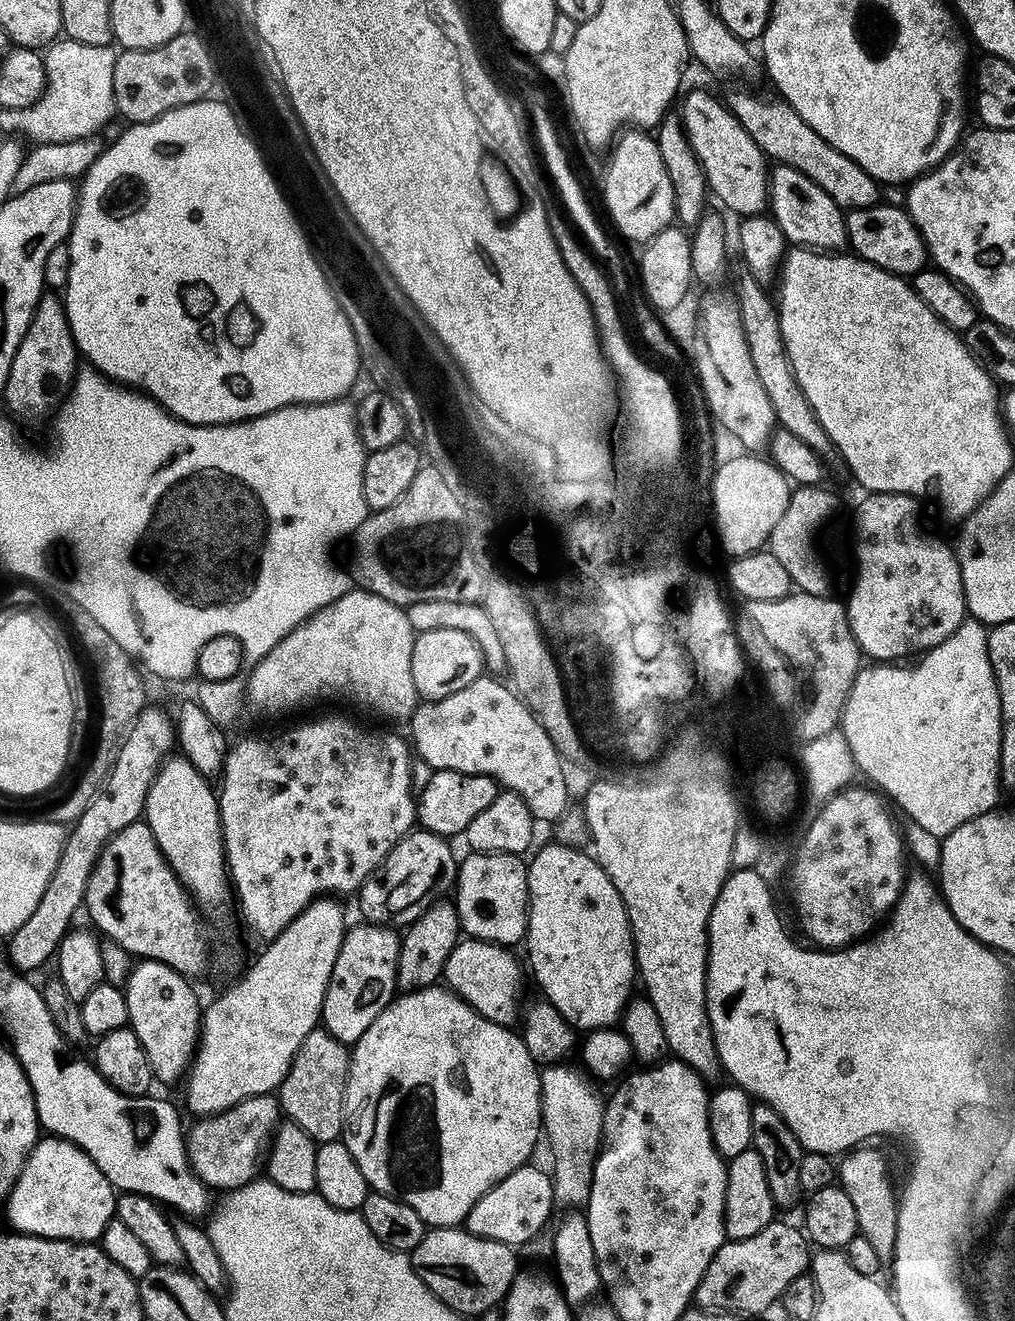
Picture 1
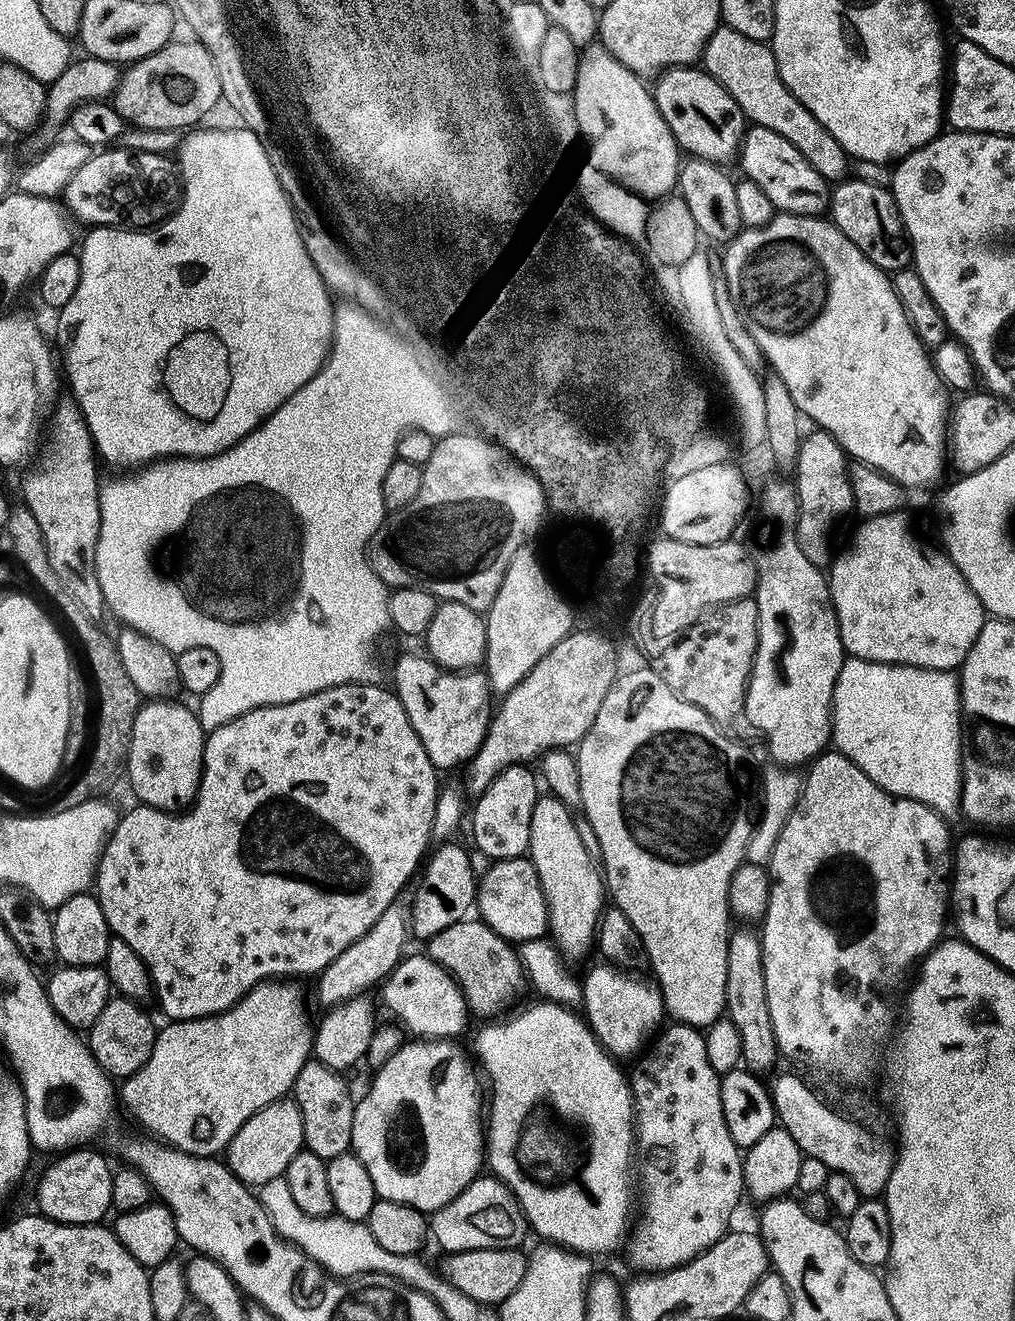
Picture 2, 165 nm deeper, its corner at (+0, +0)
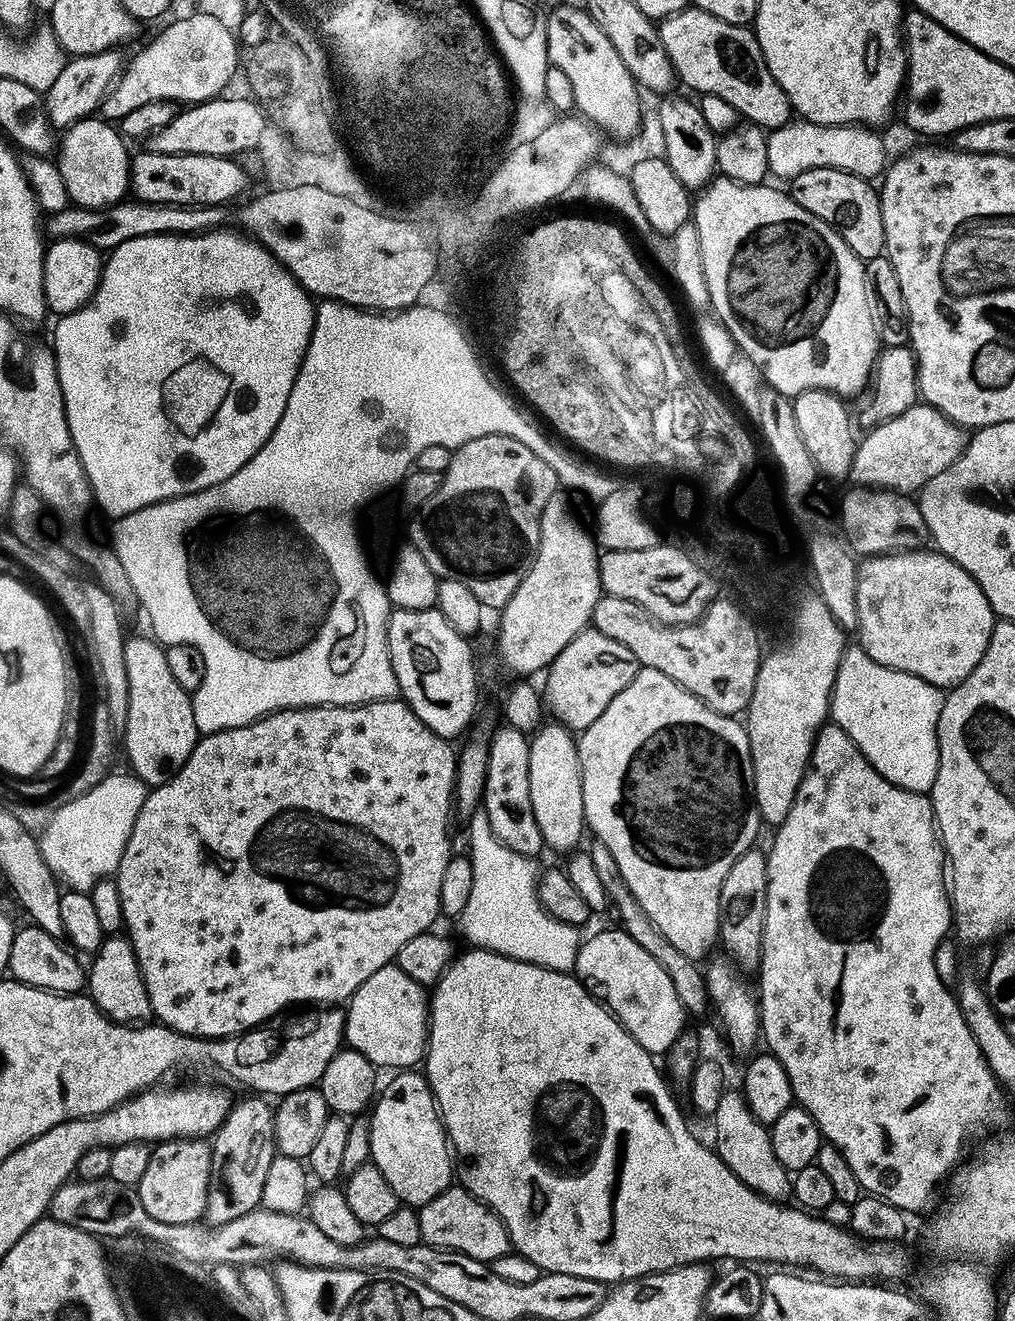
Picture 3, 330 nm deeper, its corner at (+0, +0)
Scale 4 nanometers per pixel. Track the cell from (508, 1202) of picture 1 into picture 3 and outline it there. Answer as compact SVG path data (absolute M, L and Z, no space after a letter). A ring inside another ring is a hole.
M452 1190L443 1192L419 1209L419 1231L422 1236L424 1231L423 1239L438 1248L464 1252L470 1258L478 1258L485 1262L496 1262L499 1256L507 1257L510 1252L510 1241L507 1231L502 1230L500 1217L487 1204L481 1204L475 1198L456 1200L454 1193Z

